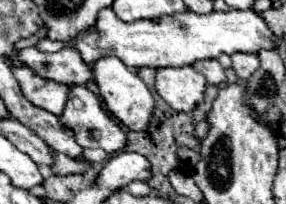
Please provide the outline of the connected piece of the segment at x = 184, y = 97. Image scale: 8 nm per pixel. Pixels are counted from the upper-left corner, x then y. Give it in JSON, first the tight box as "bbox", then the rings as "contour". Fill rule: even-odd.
{"bbox":[156,66,206,112],"contour":[[[194,66],[182,68],[158,68],[156,70],[156,92],[180,112],[192,110],[204,96],[206,80],[196,72]]]}

